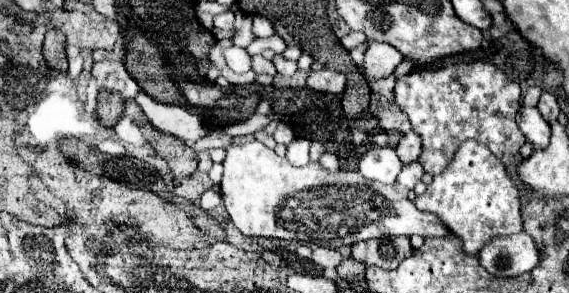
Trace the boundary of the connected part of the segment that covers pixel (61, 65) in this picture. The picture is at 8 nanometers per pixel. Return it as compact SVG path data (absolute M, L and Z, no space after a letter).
M50 29L46 33L46 39L44 39L44 59L48 61L50 67L54 69L68 69L68 61L66 61L66 35L62 31L56 31L56 29Z

